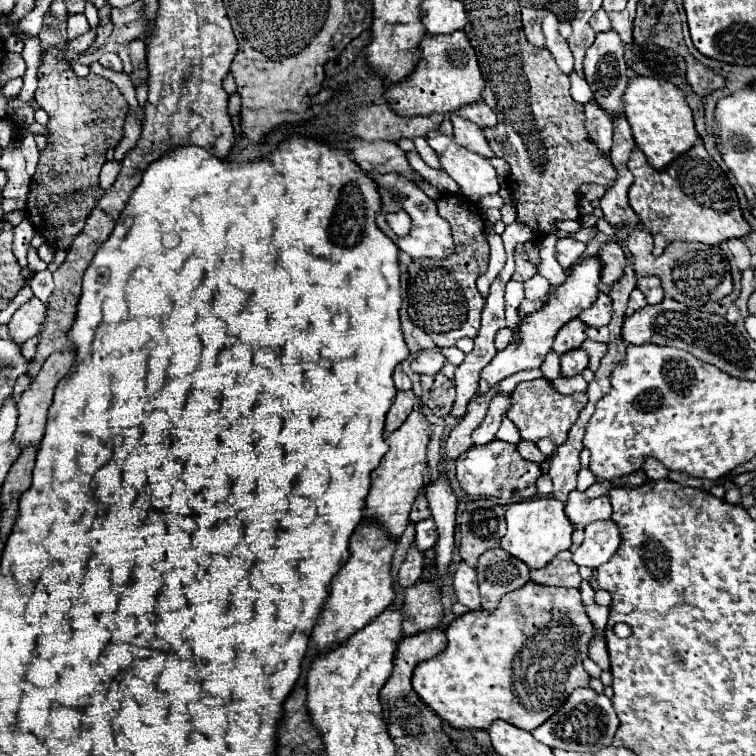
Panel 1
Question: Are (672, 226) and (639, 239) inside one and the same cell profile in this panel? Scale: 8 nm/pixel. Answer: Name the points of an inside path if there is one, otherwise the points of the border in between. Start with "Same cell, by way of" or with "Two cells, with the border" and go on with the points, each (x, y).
Two cells, with the border (643, 229), (648, 230), (652, 235), (653, 253), (656, 256), (661, 256), (668, 244), (677, 241), (699, 242), (708, 246), (719, 245)

